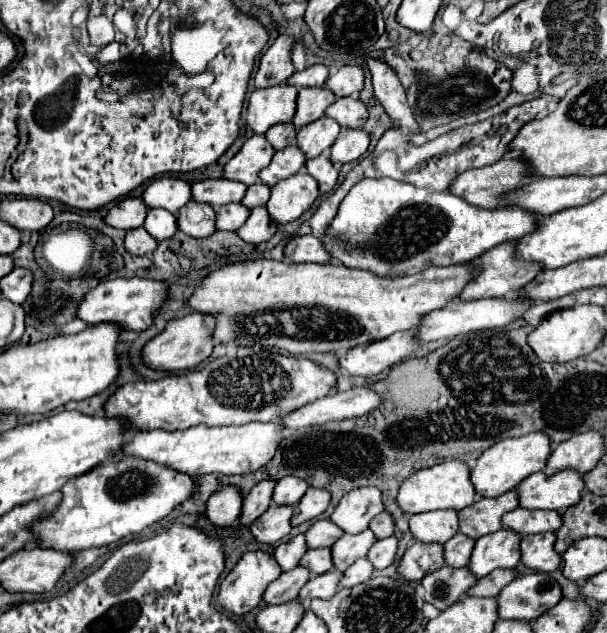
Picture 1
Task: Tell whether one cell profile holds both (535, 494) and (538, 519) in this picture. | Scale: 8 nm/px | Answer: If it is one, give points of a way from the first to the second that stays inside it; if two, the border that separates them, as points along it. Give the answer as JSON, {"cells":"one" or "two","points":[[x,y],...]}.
{"cells":"two","points":[[519,507],[528,510],[553,510],[561,513]]}

